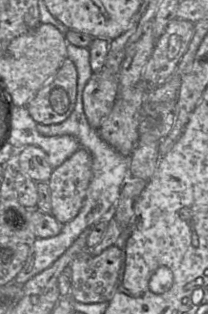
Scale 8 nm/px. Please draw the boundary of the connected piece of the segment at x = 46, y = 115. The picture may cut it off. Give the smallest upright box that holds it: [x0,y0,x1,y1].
[26,58,77,125]

